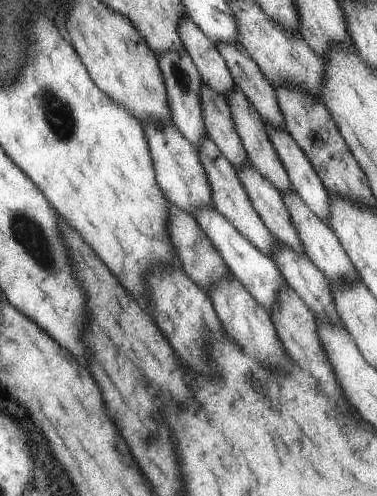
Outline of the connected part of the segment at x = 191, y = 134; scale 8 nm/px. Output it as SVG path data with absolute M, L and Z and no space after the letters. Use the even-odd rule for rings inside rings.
M184 49L158 53L157 63L165 81L170 122L174 123L176 128L184 135L184 138L187 138L188 142L191 142L196 148L200 137L205 132L203 118L201 117L199 99L201 78L199 77L198 71L189 54Z

